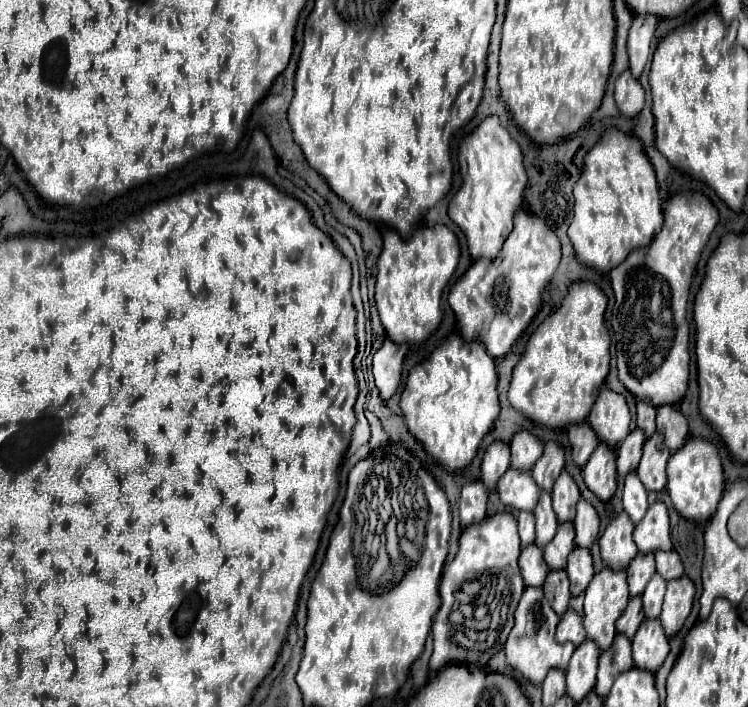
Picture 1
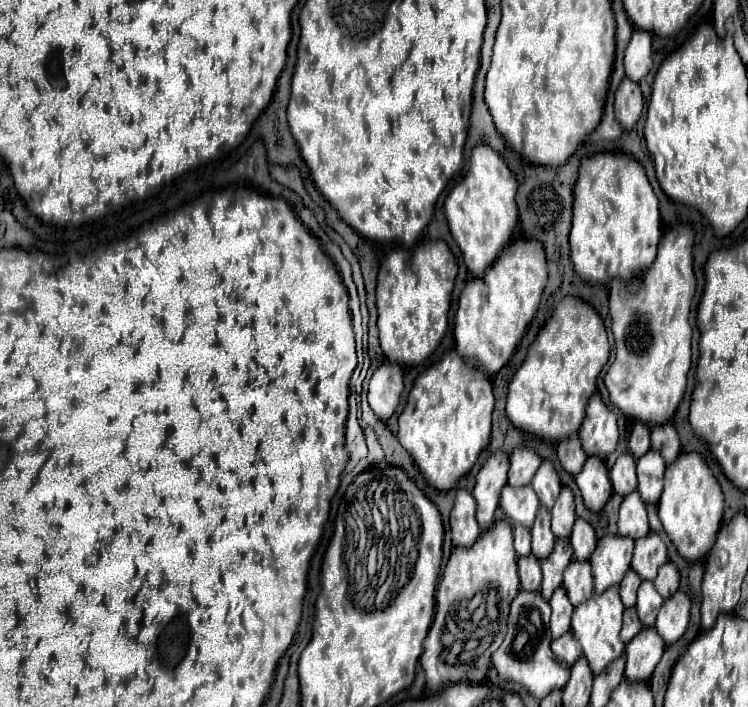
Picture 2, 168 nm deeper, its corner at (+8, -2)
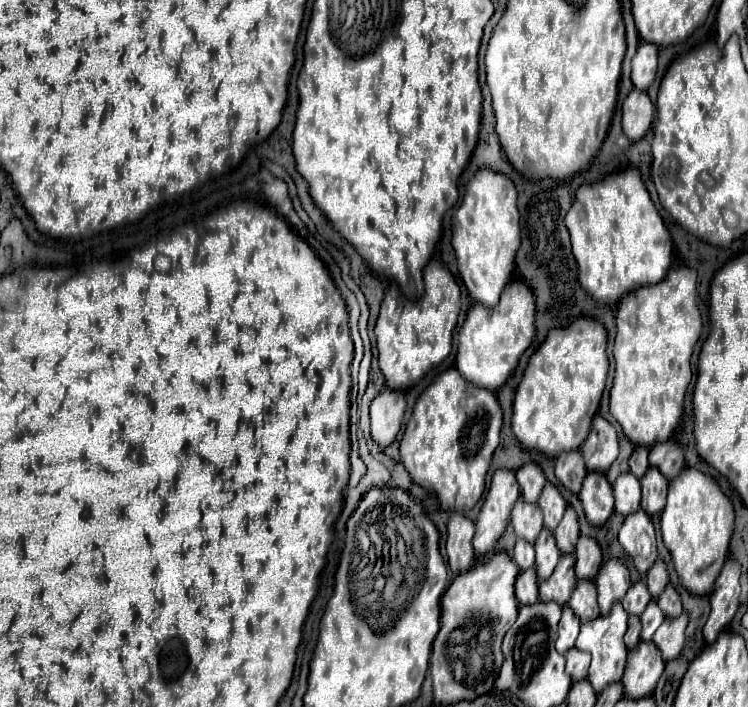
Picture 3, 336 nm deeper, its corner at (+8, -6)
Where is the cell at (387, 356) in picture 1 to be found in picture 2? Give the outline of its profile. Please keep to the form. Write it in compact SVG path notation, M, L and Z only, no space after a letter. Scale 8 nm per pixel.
M387 360L381 362L373 378L369 380L367 396L369 406L377 414L377 418L387 420L395 412L401 392L403 392L403 368Z

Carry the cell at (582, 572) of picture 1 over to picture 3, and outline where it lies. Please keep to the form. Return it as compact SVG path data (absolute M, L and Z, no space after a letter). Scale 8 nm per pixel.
M579 582L577 590L573 590L573 598L569 600L569 606L581 622L595 620L599 614L595 584L593 582Z

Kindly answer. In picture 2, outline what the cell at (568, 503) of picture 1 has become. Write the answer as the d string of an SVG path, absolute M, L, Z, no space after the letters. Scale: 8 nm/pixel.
M561 486L561 494L551 508L551 530L557 538L567 538L575 522L575 498L567 486Z

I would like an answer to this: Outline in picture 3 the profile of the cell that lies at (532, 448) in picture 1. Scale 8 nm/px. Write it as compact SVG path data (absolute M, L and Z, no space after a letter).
M529 462L529 464L525 464L517 470L517 482L521 486L521 498L537 504L537 500L541 496L541 490L547 484L547 478L545 478L539 464Z

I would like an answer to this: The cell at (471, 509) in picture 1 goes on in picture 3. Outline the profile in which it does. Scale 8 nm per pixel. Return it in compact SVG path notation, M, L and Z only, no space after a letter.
M451 512L449 518L449 538L447 538L447 562L449 568L455 576L461 572L467 572L473 562L473 534L475 534L475 524L465 518L463 514Z

